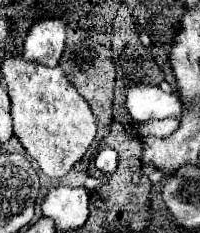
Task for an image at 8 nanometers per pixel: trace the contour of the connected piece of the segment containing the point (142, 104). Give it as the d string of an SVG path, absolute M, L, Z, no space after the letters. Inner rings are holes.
M133 85L127 91L127 111L129 115L143 123L149 119L167 119L181 117L183 105L173 93L163 93L159 87L151 85Z

